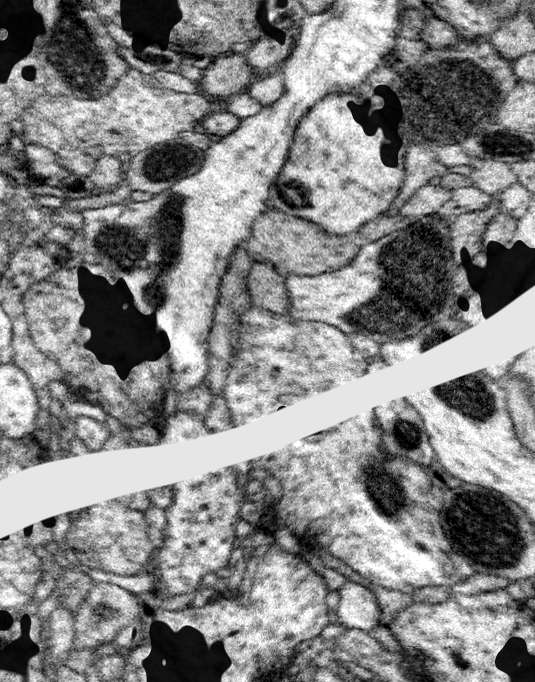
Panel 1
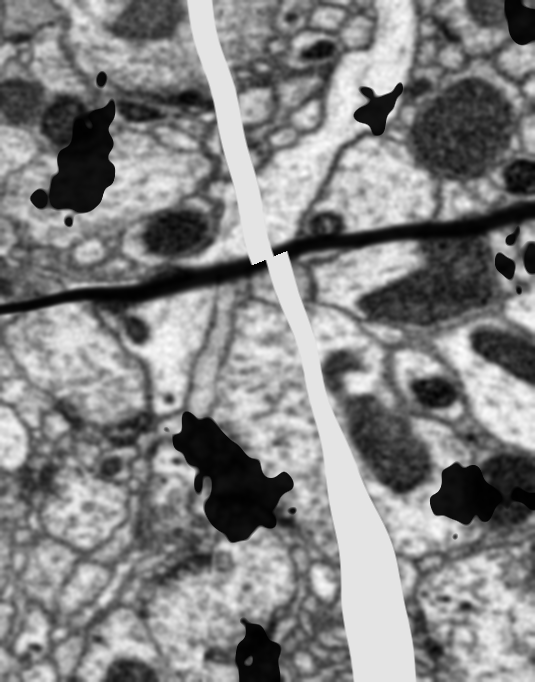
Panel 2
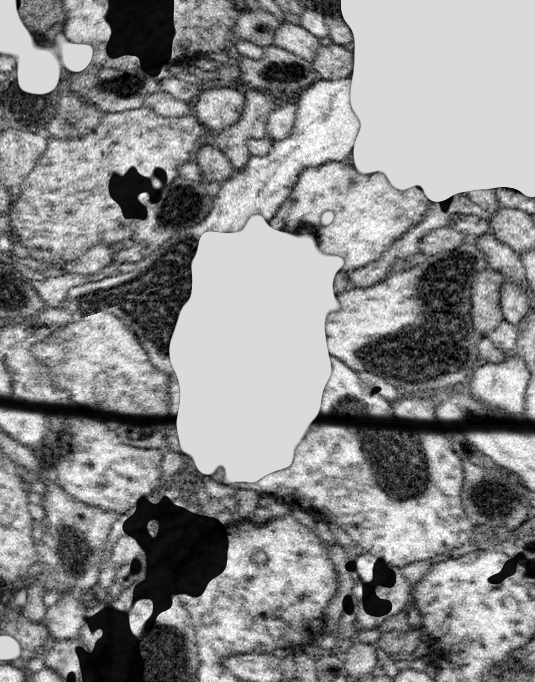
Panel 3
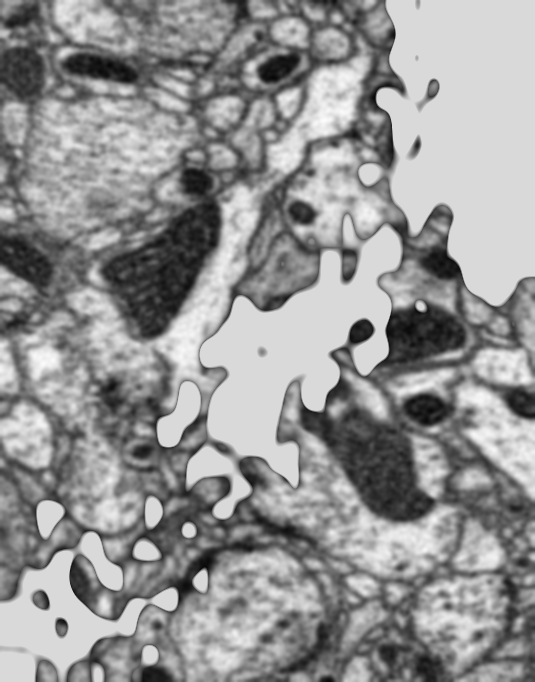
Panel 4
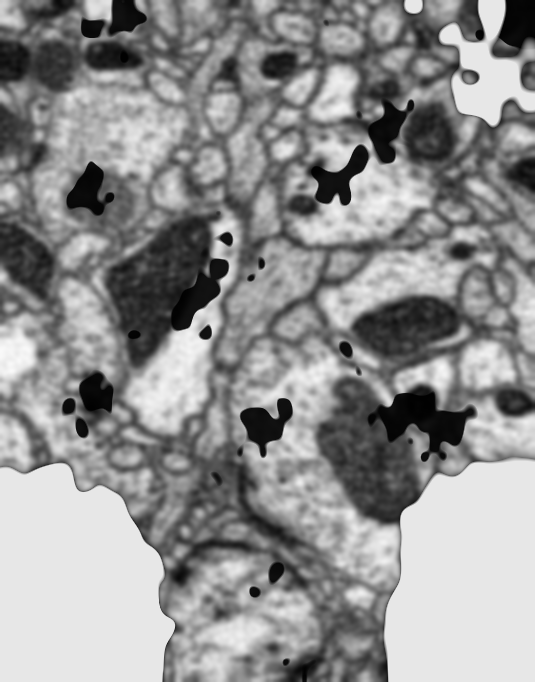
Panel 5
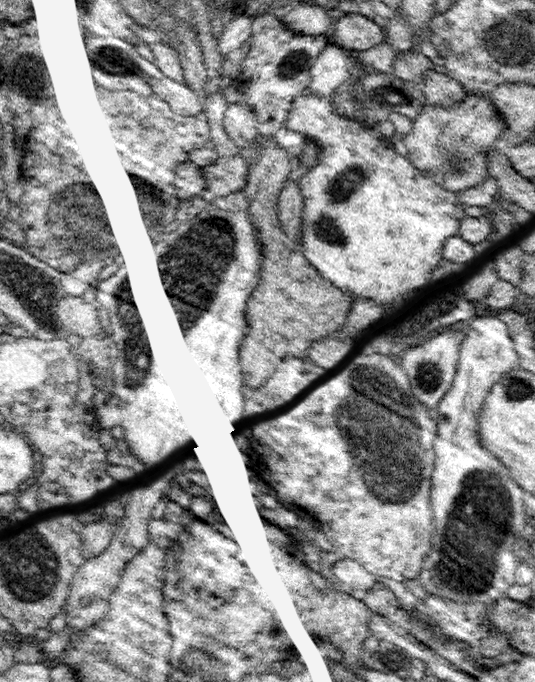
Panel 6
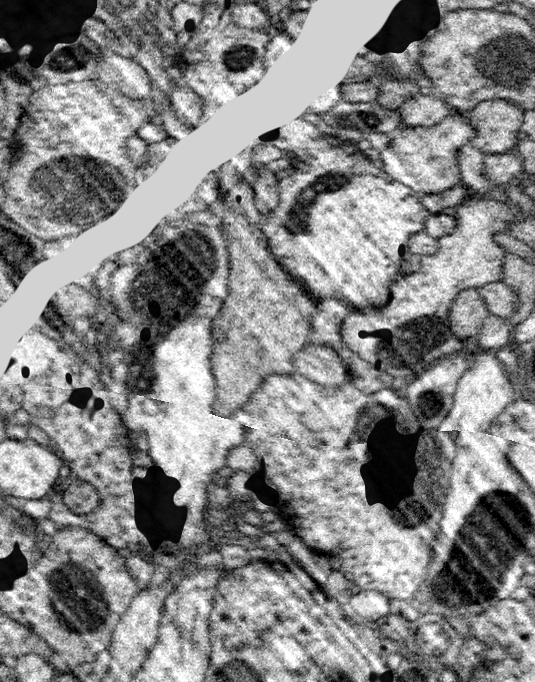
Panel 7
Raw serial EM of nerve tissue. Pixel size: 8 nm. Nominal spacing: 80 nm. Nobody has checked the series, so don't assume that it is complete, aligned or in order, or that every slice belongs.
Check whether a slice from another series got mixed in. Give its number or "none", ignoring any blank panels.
none

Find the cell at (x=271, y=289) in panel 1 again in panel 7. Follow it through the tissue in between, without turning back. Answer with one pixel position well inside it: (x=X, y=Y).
(x=326, y=367)

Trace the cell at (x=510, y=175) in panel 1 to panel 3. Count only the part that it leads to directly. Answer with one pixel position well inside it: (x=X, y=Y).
(x=517, y=228)

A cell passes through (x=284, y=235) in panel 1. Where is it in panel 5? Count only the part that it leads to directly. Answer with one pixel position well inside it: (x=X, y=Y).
(x=274, y=276)

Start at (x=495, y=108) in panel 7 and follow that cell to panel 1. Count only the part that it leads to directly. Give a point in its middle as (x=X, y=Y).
(x=520, y=35)

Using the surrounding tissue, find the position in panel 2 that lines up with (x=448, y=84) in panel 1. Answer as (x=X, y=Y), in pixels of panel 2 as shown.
(x=467, y=103)

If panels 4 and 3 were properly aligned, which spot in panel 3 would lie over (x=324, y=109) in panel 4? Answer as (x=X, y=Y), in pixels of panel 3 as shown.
(x=319, y=130)

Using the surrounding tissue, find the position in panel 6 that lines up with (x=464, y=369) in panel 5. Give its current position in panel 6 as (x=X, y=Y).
(x=468, y=350)

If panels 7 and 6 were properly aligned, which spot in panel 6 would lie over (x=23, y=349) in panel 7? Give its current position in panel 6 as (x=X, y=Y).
(x=21, y=357)

